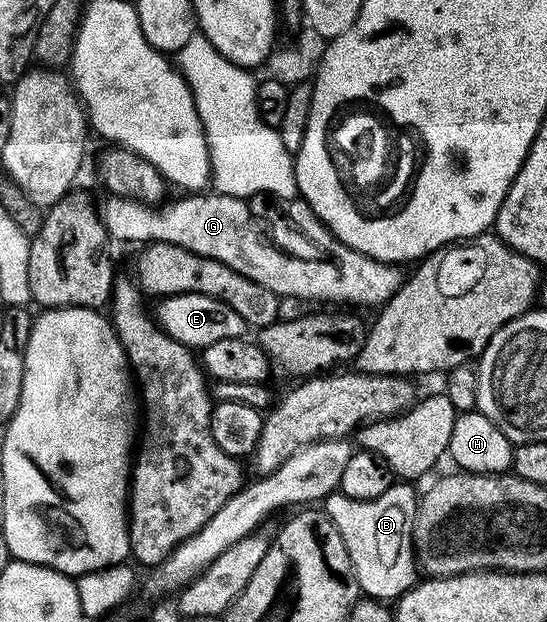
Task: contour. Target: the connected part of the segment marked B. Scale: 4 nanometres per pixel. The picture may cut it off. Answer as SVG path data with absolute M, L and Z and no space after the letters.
M393 483L386 495L378 495L373 501L351 501L346 494L337 491L322 502L322 512L338 527L338 535L342 535L342 543L346 543L361 594L384 603L399 599L418 581L412 536L418 493L408 485L411 484Z

